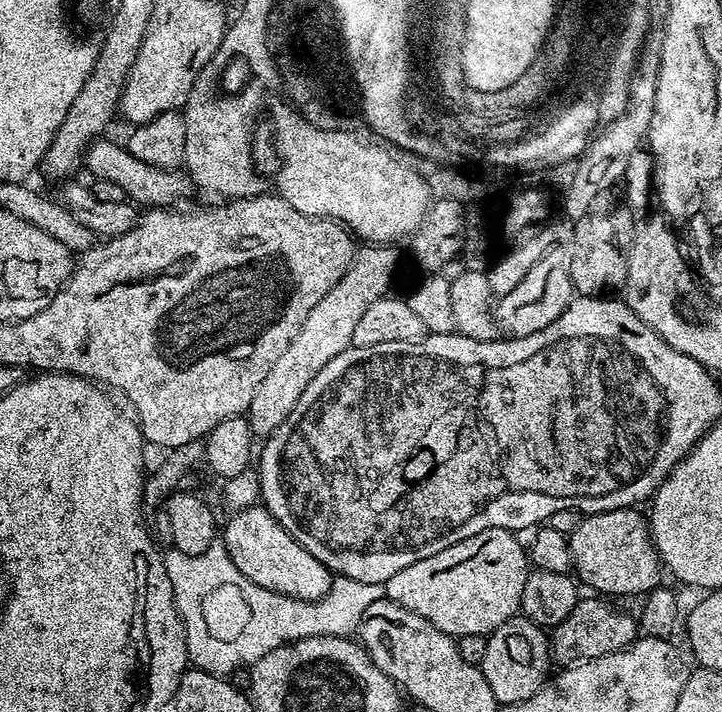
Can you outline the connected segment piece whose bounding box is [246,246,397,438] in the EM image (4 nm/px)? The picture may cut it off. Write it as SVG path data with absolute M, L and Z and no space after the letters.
M360 246L352 253L352 261L342 274L338 286L325 294L321 300L306 314L306 322L298 329L298 334L290 338L290 346L282 350L282 354L270 366L266 378L258 382L258 390L254 390L254 398L247 410L248 421L257 437L267 438L290 418L294 406L298 406L298 398L306 394L306 386L318 378L322 366L334 362L338 354L352 347L354 330L362 314L374 306L374 302L385 299L389 295L388 287L392 284L392 275L396 272L396 251L392 246Z

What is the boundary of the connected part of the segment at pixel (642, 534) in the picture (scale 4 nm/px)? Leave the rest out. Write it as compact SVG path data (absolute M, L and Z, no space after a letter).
M635 507L585 515L578 530L570 534L570 550L575 575L596 591L593 593L608 598L639 597L661 583L662 561L652 540L652 529L645 513L643 516Z

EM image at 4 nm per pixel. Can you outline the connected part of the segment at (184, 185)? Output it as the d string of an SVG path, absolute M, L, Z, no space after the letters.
M99 138L88 145L83 167L85 169L88 167L89 177L115 182L117 186L122 186L125 197L131 203L143 206L145 209L176 206L179 205L179 200L186 199L191 192L194 192L192 181L183 171L150 166L142 162L142 158L134 158L134 154L130 154L123 143L115 144L114 141L106 139Z

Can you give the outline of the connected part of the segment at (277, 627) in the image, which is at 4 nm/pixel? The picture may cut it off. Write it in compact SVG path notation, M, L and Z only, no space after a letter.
M220 542L212 544L210 550L203 554L184 554L182 550L169 547L163 553L163 558L174 594L176 612L184 624L188 663L193 668L200 668L215 676L227 677L228 672L243 664L254 665L266 658L270 650L278 650L278 646L291 644L293 640L311 636L351 637L359 629L362 614L366 614L367 608L374 606L374 602L385 599L384 585L343 578L333 579L332 588L319 599L300 599L271 592L250 582L250 578L246 578L246 574L242 574L238 566L234 566L230 554Z

